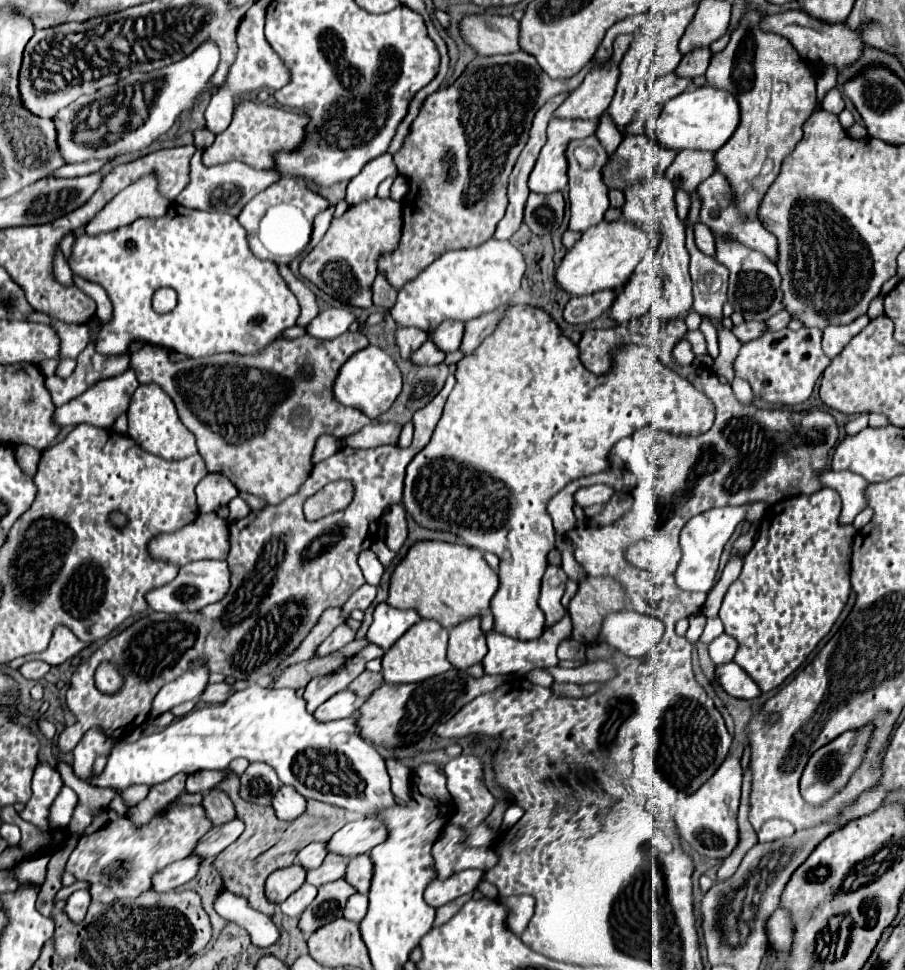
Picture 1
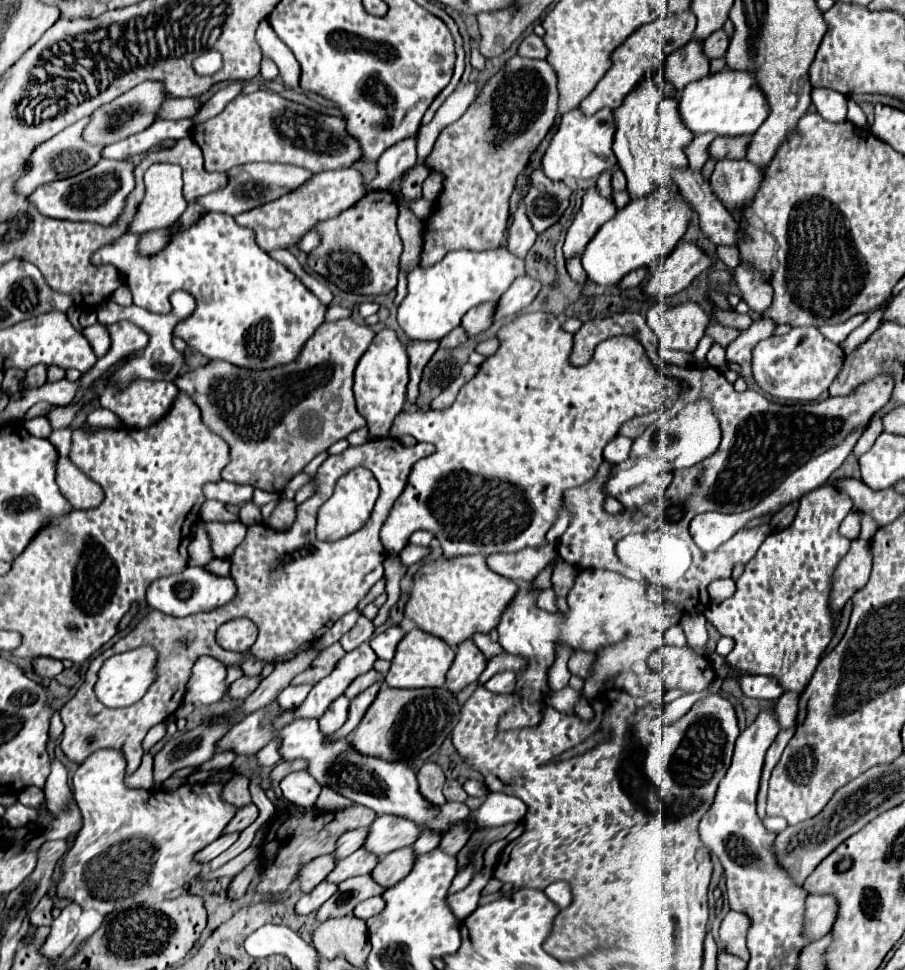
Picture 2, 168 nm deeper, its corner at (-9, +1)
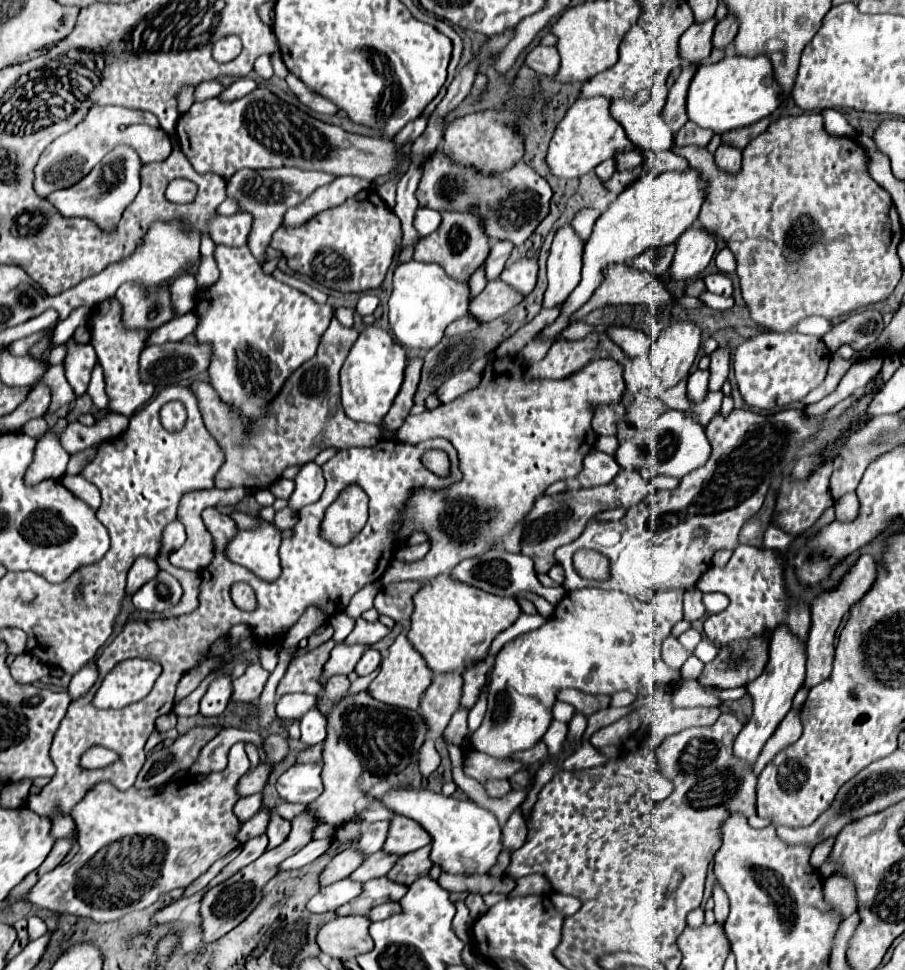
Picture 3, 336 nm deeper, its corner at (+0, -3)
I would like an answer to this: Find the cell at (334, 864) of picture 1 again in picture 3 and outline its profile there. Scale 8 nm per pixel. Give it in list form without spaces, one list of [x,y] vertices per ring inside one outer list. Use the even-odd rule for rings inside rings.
[[[384,851],[366,855],[366,861],[362,861],[362,867],[358,867],[348,879],[364,883],[364,881],[376,879],[376,877],[384,877],[392,869],[396,859],[398,859],[398,855],[388,855]]]

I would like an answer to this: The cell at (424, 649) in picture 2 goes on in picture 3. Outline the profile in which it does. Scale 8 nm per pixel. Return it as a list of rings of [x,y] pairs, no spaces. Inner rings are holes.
[[[403,631],[396,637],[396,641],[390,645],[388,655],[384,657],[384,661],[380,665],[380,673],[370,683],[368,691],[370,691],[370,695],[376,701],[382,701],[386,705],[396,705],[396,707],[406,707],[406,709],[418,709],[420,697],[428,689],[428,685],[432,683],[434,675],[430,673],[430,669],[426,669],[426,661],[422,661],[422,655],[410,645],[410,641],[408,641],[406,635],[407,631]]]

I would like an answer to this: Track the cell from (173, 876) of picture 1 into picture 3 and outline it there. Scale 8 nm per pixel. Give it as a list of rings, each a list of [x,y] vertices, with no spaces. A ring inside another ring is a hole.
[[[262,809],[262,811],[258,811],[250,821],[246,821],[246,823],[240,827],[240,831],[238,831],[238,843],[244,845],[248,839],[262,835],[262,833],[266,831],[266,825],[268,825],[268,811]]]

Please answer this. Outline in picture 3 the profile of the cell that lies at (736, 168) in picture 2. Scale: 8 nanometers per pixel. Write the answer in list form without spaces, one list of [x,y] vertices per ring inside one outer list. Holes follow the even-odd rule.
[[[720,145],[714,153],[714,163],[718,163],[722,171],[734,175],[738,169],[742,169],[742,151],[728,145]]]

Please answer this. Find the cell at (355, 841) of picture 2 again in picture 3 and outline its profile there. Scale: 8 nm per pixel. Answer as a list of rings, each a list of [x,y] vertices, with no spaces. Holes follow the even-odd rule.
[[[388,821],[364,825],[364,831],[362,831],[360,839],[356,841],[354,849],[358,849],[360,853],[366,853],[366,855],[380,851],[386,841],[386,831],[388,831]]]

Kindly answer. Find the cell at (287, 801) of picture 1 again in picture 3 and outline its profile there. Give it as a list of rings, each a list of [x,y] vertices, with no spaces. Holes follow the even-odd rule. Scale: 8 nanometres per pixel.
[[[320,763],[292,765],[276,781],[278,795],[288,803],[312,803],[322,793],[320,771]]]

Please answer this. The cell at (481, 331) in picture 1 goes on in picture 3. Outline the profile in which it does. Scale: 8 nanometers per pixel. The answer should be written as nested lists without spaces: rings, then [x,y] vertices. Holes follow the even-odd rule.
[[[520,259],[510,267],[506,267],[500,279],[526,297],[536,285],[536,275],[538,275],[538,263],[534,259]]]

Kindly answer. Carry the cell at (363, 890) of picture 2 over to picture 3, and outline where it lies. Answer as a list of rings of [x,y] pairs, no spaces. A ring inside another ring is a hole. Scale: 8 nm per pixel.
[[[378,877],[374,881],[362,883],[362,893],[348,901],[346,905],[338,907],[334,913],[340,917],[344,915],[368,915],[368,911],[380,903],[398,901],[406,893],[406,885],[398,885],[388,881],[386,877]]]

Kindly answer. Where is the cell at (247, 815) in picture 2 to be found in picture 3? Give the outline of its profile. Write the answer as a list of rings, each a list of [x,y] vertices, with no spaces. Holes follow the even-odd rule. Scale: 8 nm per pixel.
[[[262,793],[248,795],[238,799],[238,803],[234,805],[234,815],[238,817],[240,823],[246,823],[254,813],[258,813],[260,807],[262,807]]]

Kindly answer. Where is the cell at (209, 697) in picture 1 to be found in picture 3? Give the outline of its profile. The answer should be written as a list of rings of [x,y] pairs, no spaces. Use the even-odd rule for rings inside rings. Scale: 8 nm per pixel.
[[[250,665],[242,677],[234,681],[234,691],[232,691],[232,701],[248,701],[254,703],[268,679],[268,671],[264,671],[260,665]]]

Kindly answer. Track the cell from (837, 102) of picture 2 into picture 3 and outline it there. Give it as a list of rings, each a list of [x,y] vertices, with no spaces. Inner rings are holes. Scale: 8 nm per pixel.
[[[824,109],[824,111],[820,111],[820,115],[824,119],[824,129],[830,135],[836,135],[836,137],[856,137],[854,127],[848,123],[848,119],[840,111]]]

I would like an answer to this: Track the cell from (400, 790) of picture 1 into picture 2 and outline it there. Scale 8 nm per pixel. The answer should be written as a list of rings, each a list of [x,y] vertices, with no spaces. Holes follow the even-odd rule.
[[[422,829],[421,835],[413,844],[413,848],[416,854],[425,854],[438,847],[439,844],[440,836],[437,833]]]

